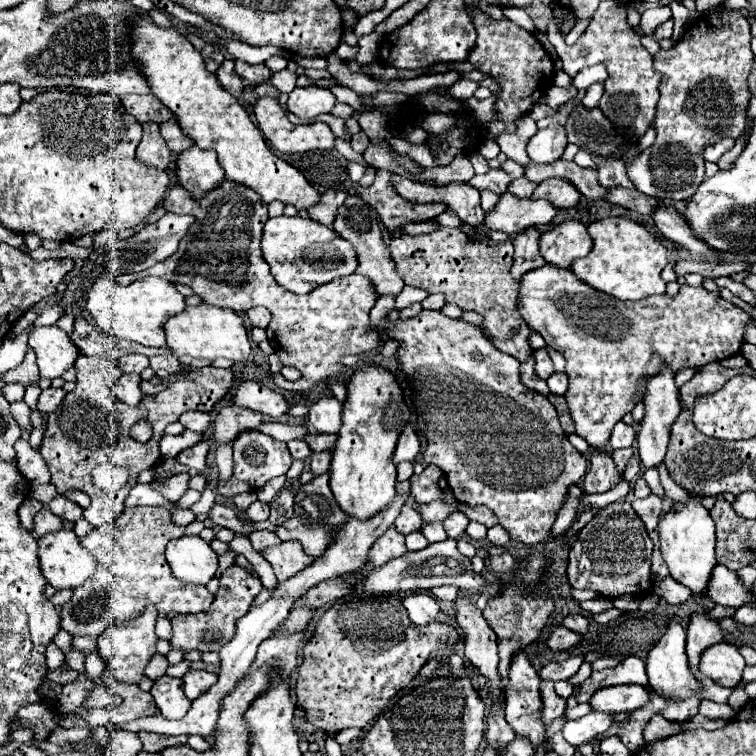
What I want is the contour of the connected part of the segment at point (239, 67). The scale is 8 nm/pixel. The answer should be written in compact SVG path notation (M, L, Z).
M236 60L236 74L242 76L246 82L250 84L262 84L270 78L270 70L266 68L266 64L256 64L256 66L250 66L246 62L240 62Z

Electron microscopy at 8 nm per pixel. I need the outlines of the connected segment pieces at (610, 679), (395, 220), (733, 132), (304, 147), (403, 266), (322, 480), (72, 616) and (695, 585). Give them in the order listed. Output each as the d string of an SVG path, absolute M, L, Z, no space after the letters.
M628 656L624 662L620 662L614 668L592 672L590 678L586 678L582 682L578 702L588 702L596 690L606 688L606 686L616 686L616 684L648 686L648 676L646 676L644 662L640 658L636 658L636 656Z
M376 170L374 184L368 188L358 188L358 194L376 210L384 226L388 226L388 232L394 232L398 226L408 222L430 220L446 210L446 204L412 204L402 200L390 184L388 170Z
M716 10L704 12L698 16L694 24L686 30L680 42L670 50L662 50L654 56L656 70L662 74L660 82L660 100L656 112L656 140L650 148L646 148L632 164L628 164L628 176L634 182L636 190L656 196L656 198L672 198L672 200L688 200L688 196L696 194L696 188L704 180L704 158L702 152L706 146L722 140L742 136L746 126L746 110L750 100L748 90L748 74L752 68L754 54L750 50L750 24L740 12L732 10Z
M258 98L254 106L254 116L264 138L278 152L296 154L296 152L308 152L308 150L334 148L334 134L328 124L324 122L300 124L300 126L292 124L288 122L286 112L280 108L276 98Z
M438 228L422 236L394 236L390 238L390 252L396 272L406 284L428 292L442 292L448 302L456 302L462 310L480 312L484 316L482 328L492 344L516 360L524 362L534 356L534 348L528 344L530 328L516 310L518 282L510 276L512 242L492 242L486 246L478 240L466 240L466 234L458 228Z
M322 474L322 476L316 476L312 478L308 484L300 486L300 490L296 492L296 498L294 498L294 516L292 520L284 522L280 528L278 528L278 536L282 540L298 540L304 548L306 554L318 558L324 554L326 546L332 542L332 536L334 532L338 530L336 526L344 524L348 520L348 516L340 510L340 506L336 504L332 492L330 492L330 486L328 486L328 480L330 476L328 474Z
M162 506L124 508L112 522L86 534L80 544L94 556L96 572L84 584L74 588L70 602L60 608L62 628L70 636L100 638L110 626L140 616L150 604L156 606L160 616L168 618L208 610L214 600L208 588L176 580L164 558L166 544L180 536L184 536L184 528L176 526L170 520L170 512Z
M688 494L686 504L684 502L672 502L672 508L664 514L664 518L658 524L658 536L660 536L660 550L662 556L670 568L670 576L688 586L694 594L702 594L712 568L716 566L714 558L714 520L710 512L704 508L702 498Z

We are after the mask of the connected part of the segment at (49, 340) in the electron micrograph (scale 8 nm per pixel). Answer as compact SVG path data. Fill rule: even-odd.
M54 326L34 328L28 338L30 348L36 352L36 364L42 378L58 378L78 358L78 348L72 344L68 334Z

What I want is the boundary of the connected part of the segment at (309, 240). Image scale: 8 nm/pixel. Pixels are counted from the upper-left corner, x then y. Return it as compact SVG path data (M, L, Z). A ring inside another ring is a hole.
M300 216L270 218L264 224L260 248L266 262L272 266L276 282L294 294L308 294L316 286L322 286L334 278L354 274L358 268L356 250L348 240L338 236L332 228Z

